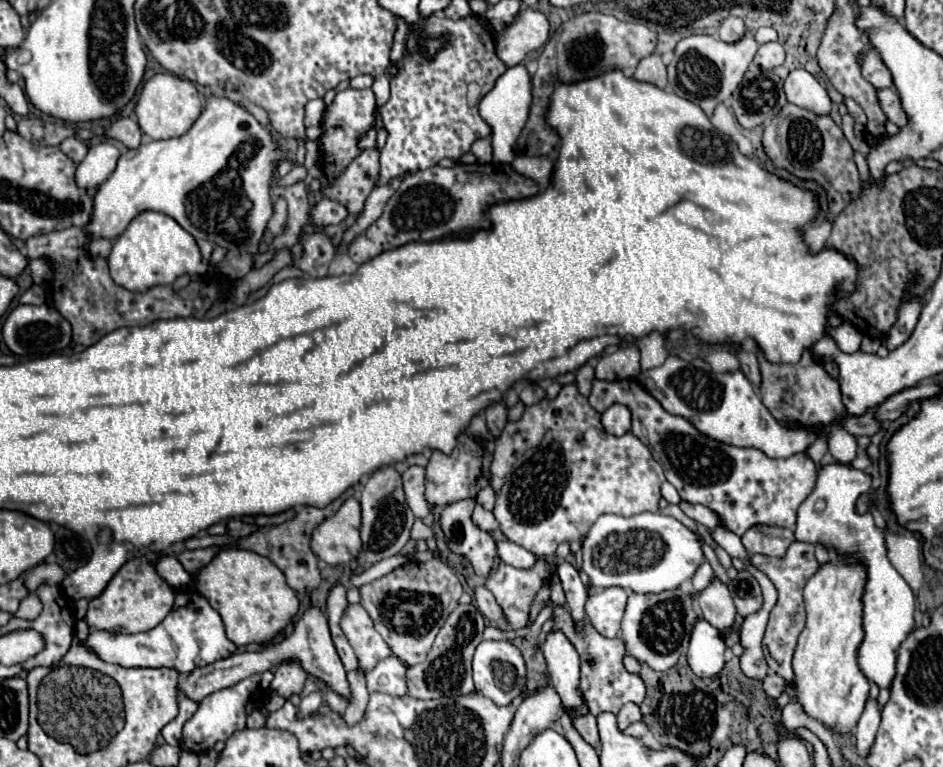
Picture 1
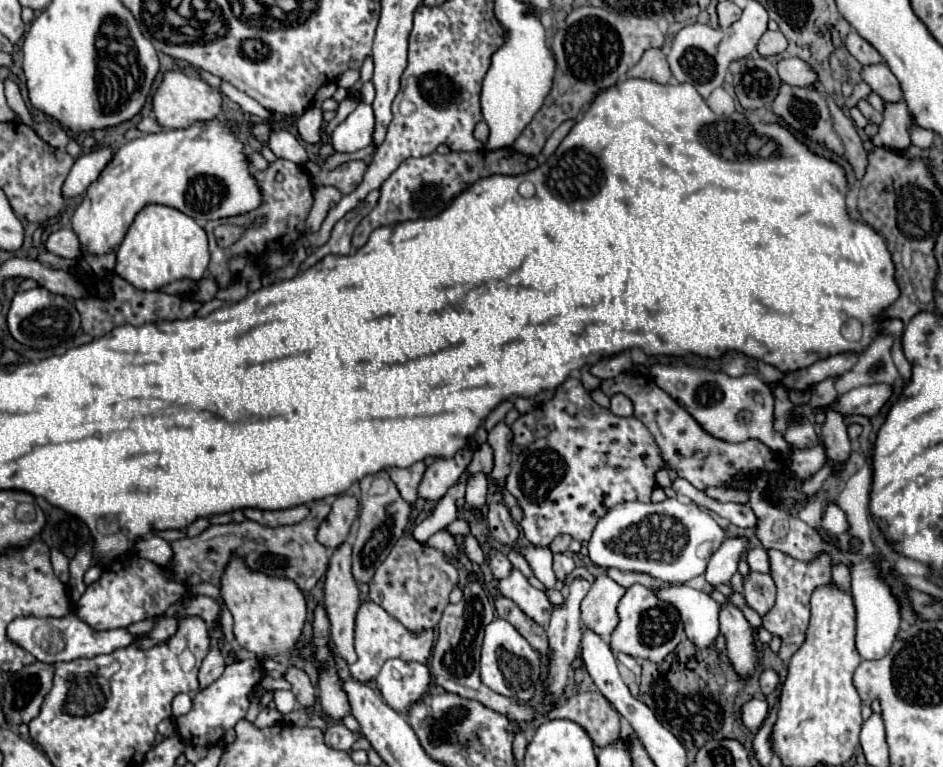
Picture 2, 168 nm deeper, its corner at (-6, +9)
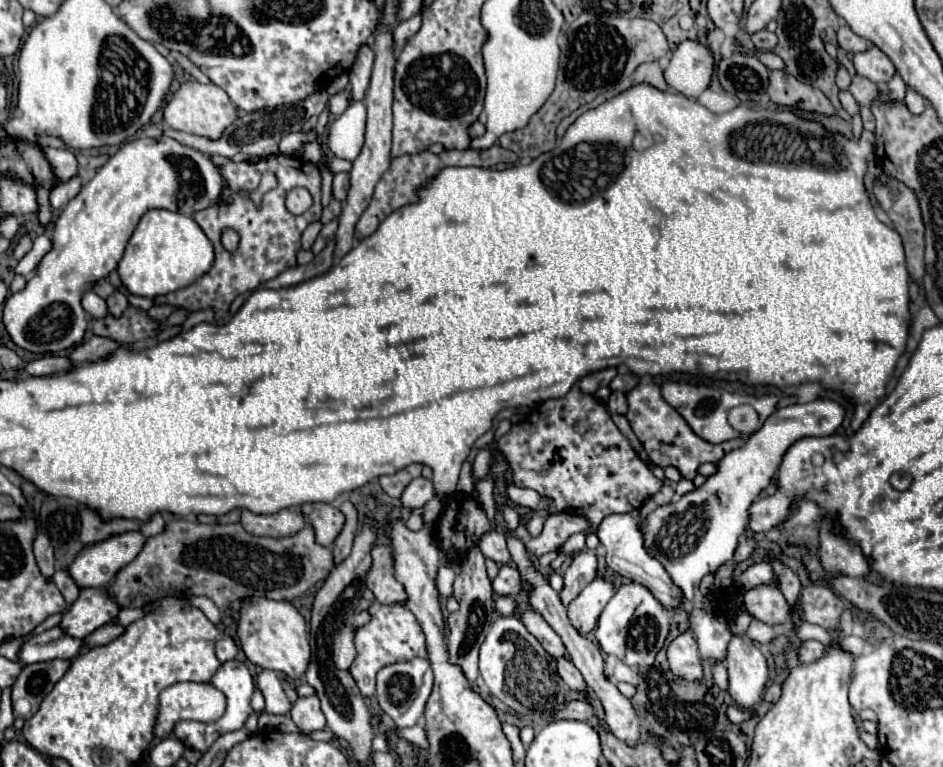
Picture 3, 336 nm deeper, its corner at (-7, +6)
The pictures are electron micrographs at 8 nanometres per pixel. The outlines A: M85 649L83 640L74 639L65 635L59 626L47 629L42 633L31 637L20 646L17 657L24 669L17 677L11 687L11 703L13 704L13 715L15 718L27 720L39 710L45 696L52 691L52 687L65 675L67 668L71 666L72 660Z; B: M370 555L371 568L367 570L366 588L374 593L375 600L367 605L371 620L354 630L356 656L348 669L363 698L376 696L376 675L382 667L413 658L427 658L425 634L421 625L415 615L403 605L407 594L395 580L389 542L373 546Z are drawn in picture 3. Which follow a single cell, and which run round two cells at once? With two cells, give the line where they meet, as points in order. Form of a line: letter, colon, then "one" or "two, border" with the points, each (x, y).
A: two, border (71, 660), (68, 658), (51, 658), (23, 665)
B: two, border (375, 600), (383, 604), (402, 604)

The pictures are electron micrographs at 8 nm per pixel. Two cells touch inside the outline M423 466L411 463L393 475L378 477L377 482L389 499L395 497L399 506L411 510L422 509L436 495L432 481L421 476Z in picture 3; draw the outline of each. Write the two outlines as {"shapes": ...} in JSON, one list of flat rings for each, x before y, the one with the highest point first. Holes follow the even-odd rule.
{"shapes":[[[411,463,411,465,407,465,407,467,403,467,400,471,393,473,393,475,378,477,377,482,380,483,382,491,389,499,395,497,395,501,398,502,409,482,422,475,421,470,423,466,420,463]],[[419,476,409,482,409,485,403,490,399,506,407,507,407,509,422,509,433,497,435,497,435,491,430,479]]]}

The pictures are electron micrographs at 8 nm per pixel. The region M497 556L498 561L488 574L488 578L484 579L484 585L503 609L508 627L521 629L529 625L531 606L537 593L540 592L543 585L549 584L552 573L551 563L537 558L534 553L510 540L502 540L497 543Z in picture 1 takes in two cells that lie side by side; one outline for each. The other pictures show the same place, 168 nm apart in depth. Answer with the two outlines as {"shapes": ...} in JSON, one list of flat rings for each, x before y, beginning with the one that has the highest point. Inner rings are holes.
{"shapes":[[[502,540,497,543,497,556,498,561,519,569,532,569,537,561,534,553,510,540]],[[537,558,536,564,532,569,519,569,507,565,507,563,496,561,495,566,485,578,484,585,486,589,494,595,496,602,503,609,505,620,508,622,508,627,513,629,521,629,529,625,529,616,532,602,540,592,543,585,549,584,552,569,551,563,547,560]]]}

